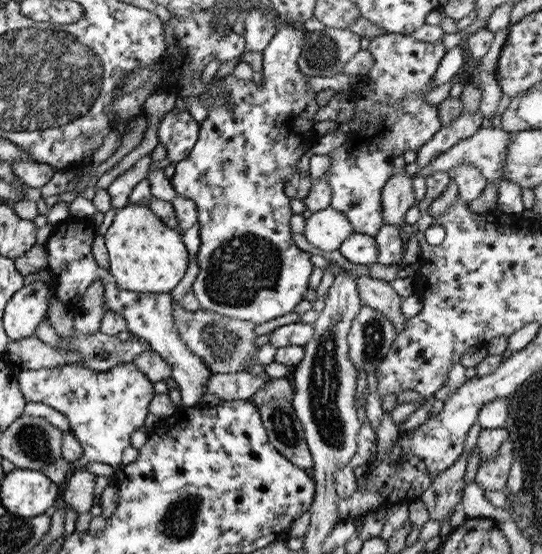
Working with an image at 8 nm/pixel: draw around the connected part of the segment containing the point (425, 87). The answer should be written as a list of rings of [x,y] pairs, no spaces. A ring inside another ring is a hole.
[[[393,33],[369,40],[367,50],[373,65],[364,75],[369,82],[356,91],[362,97],[362,107],[356,107],[356,115],[364,115],[366,119],[362,126],[351,132],[345,144],[326,154],[332,157],[332,162],[320,177],[331,189],[329,207],[344,214],[353,233],[373,237],[384,224],[380,199],[383,185],[394,171],[389,162],[390,155],[402,155],[408,150],[417,152],[441,128],[437,105],[424,102],[424,95],[432,89],[429,86],[432,74],[446,55],[441,41],[424,43],[416,41],[411,34]],[[403,95],[413,98],[398,104]]]

